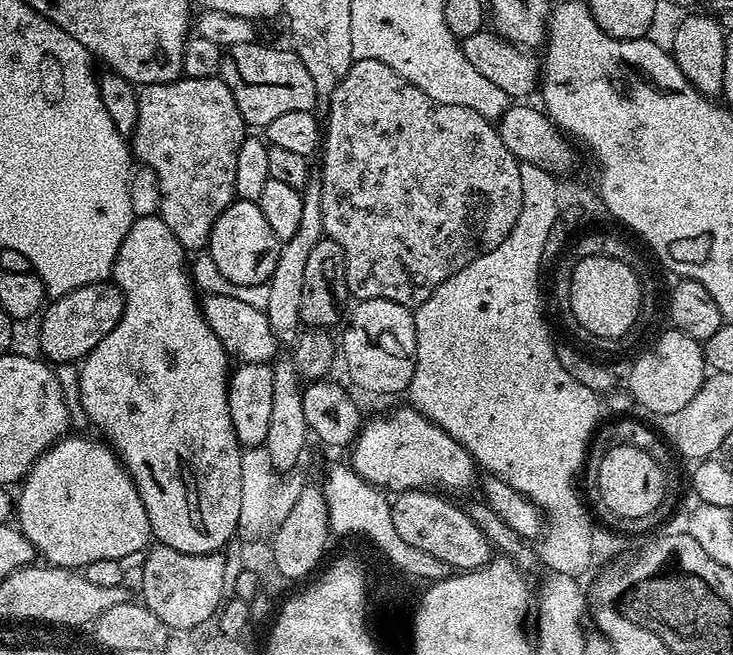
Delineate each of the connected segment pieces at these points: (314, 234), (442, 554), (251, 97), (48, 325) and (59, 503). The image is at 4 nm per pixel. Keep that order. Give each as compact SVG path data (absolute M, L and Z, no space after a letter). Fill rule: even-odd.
M309 179L307 187L301 191L302 219L301 225L293 238L286 240L280 249L278 263L274 274L268 281L269 301L265 308L267 320L270 322L272 333L277 341L287 346L293 345L300 333L300 310L302 302L303 271L306 270L306 261L314 246L324 238L324 215L321 212L321 186L317 179Z
M415 488L409 492L397 492L391 501L395 529L399 537L415 549L429 553L452 570L479 570L494 555L488 539L466 518L459 503L451 504L432 490Z
M260 43L231 45L224 52L219 75L226 86L230 86L230 94L234 94L234 102L238 102L245 125L260 128L256 130L267 129L268 124L282 114L291 114L294 110L310 112L318 104L313 79L296 51Z
M111 282L82 286L78 290L70 290L70 294L55 297L43 309L38 320L43 359L53 365L83 361L90 350L94 350L94 346L114 330L114 326L118 326L123 313L124 295Z
M73 434L65 435L63 438L56 441L47 452L42 453L37 458L36 463L28 471L28 475L24 477L19 485L18 495L14 500L14 520L18 525L20 533L32 543L32 547L36 549L41 557L45 556L49 565L57 568L70 568L82 570L90 562L102 562L102 558L110 558L111 560L127 561L127 556L132 556L135 552L143 553L149 547L150 541L153 539L152 527L148 521L146 514L146 506L142 506L142 498L138 494L138 490L134 486L134 482L128 476L128 471L125 470L120 462L119 456L112 451L107 443L101 442L99 439L87 440L84 436L72 436Z

